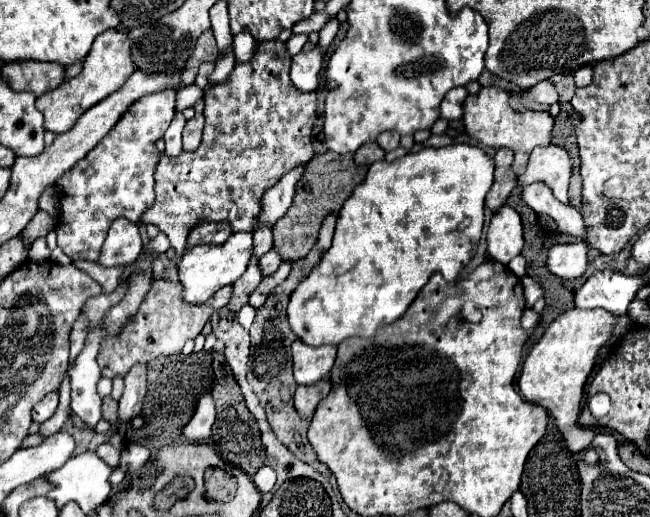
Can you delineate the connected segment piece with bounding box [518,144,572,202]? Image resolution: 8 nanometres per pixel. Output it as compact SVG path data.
M538 146L530 154L530 164L522 176L518 176L518 184L544 182L550 186L554 196L560 202L568 202L568 184L572 176L572 162L568 152L562 146Z

